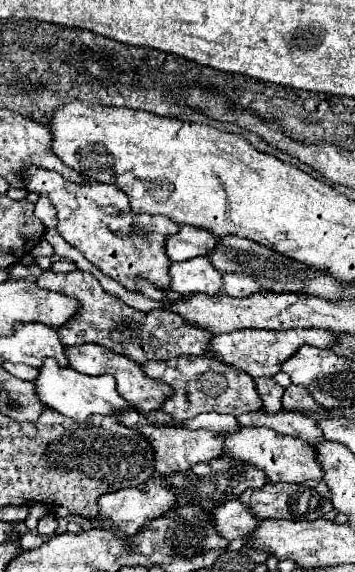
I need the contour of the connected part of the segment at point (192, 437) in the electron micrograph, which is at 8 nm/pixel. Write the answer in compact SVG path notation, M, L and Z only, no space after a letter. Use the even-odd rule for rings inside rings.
M133 411L133 413L121 413L121 417L115 417L117 421L121 421L127 429L137 429L137 433L141 433L143 437L149 437L149 445L153 445L155 451L155 475L165 475L165 473L173 473L173 471L187 471L189 467L193 467L195 463L201 461L211 461L215 457L221 455L223 449L223 439L213 433L213 431L191 431L191 429L153 429L147 419Z

